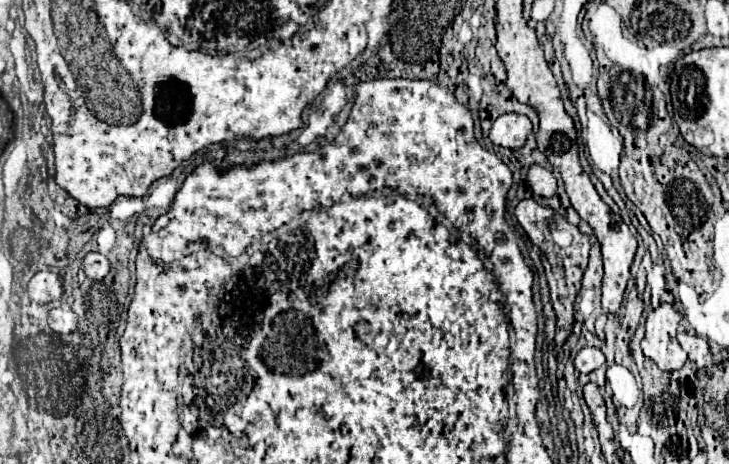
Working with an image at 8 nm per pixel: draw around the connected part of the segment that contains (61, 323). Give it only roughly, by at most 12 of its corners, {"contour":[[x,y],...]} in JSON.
{"contour":[[69,305],[49,311],[49,327],[55,333],[77,329],[77,315]]}

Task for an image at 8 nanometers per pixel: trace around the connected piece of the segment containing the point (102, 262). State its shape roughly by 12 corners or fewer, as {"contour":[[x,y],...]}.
{"contour":[[87,253],[83,271],[101,281],[109,273],[109,261],[101,253]]}

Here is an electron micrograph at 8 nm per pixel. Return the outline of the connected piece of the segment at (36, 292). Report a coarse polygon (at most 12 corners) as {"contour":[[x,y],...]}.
{"contour":[[39,271],[27,293],[37,303],[53,303],[63,295],[63,279]]}

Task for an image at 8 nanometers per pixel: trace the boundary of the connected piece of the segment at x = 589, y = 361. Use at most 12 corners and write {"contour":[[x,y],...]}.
{"contour":[[585,347],[575,357],[575,369],[585,375],[605,365],[597,347]]}

